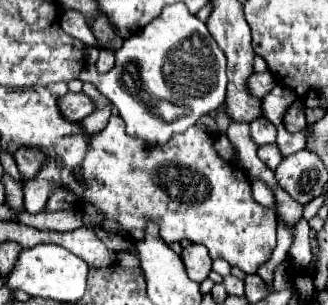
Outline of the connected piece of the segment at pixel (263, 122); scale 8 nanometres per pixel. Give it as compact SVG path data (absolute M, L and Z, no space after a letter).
M260 118L260 120L252 120L250 124L250 130L252 130L252 138L258 146L264 146L264 144L274 144L276 142L276 128L270 120L266 118Z

